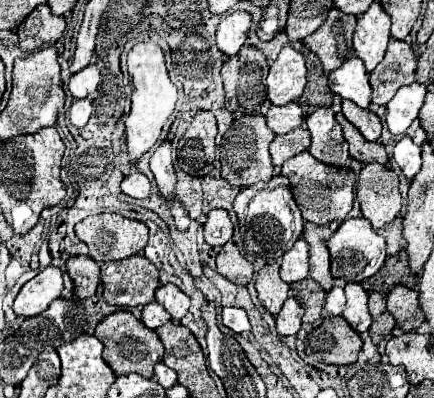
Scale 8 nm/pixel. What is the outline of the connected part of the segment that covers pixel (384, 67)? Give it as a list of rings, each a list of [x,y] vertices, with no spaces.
[[[389,41],[389,49],[383,61],[369,73],[369,81],[373,87],[373,103],[385,105],[399,87],[411,85],[415,81],[417,55],[407,41]]]

